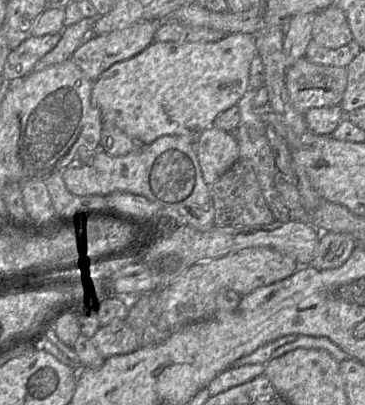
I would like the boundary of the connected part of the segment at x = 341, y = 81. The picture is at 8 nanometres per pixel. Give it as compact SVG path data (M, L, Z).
M304 56L286 69L285 81L292 105L305 115L311 108L340 104L347 87L347 69L312 63Z

